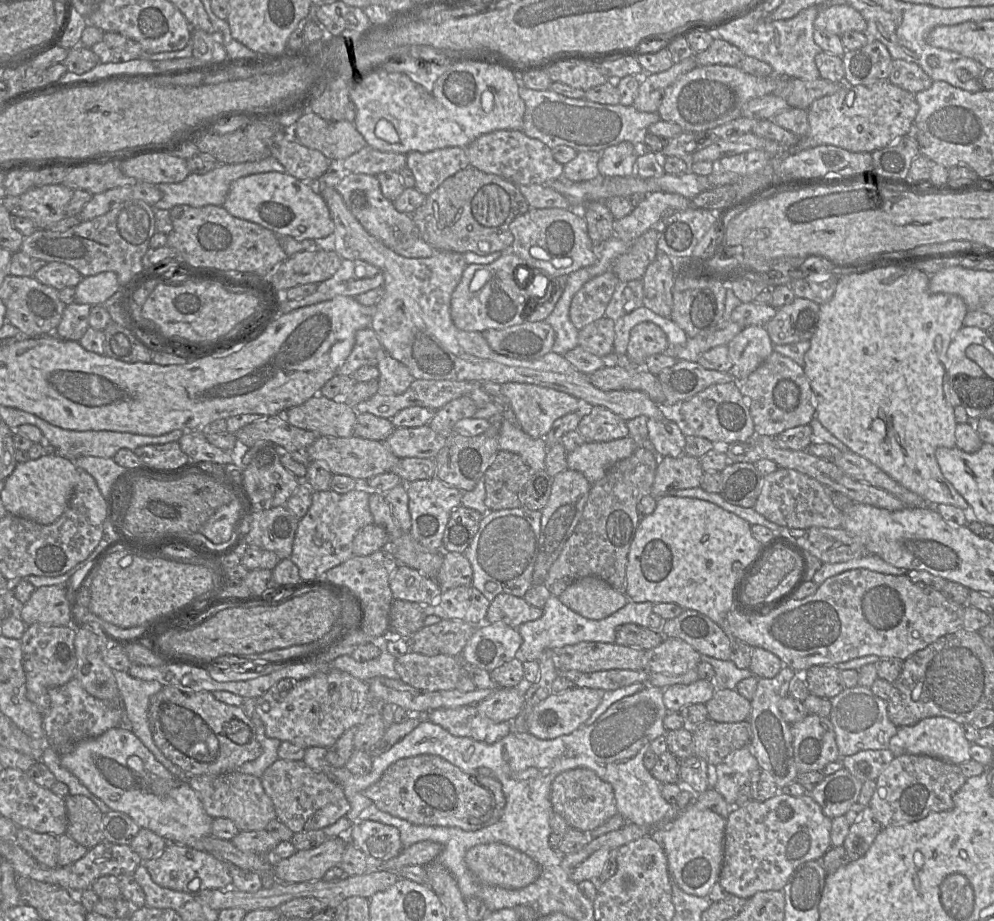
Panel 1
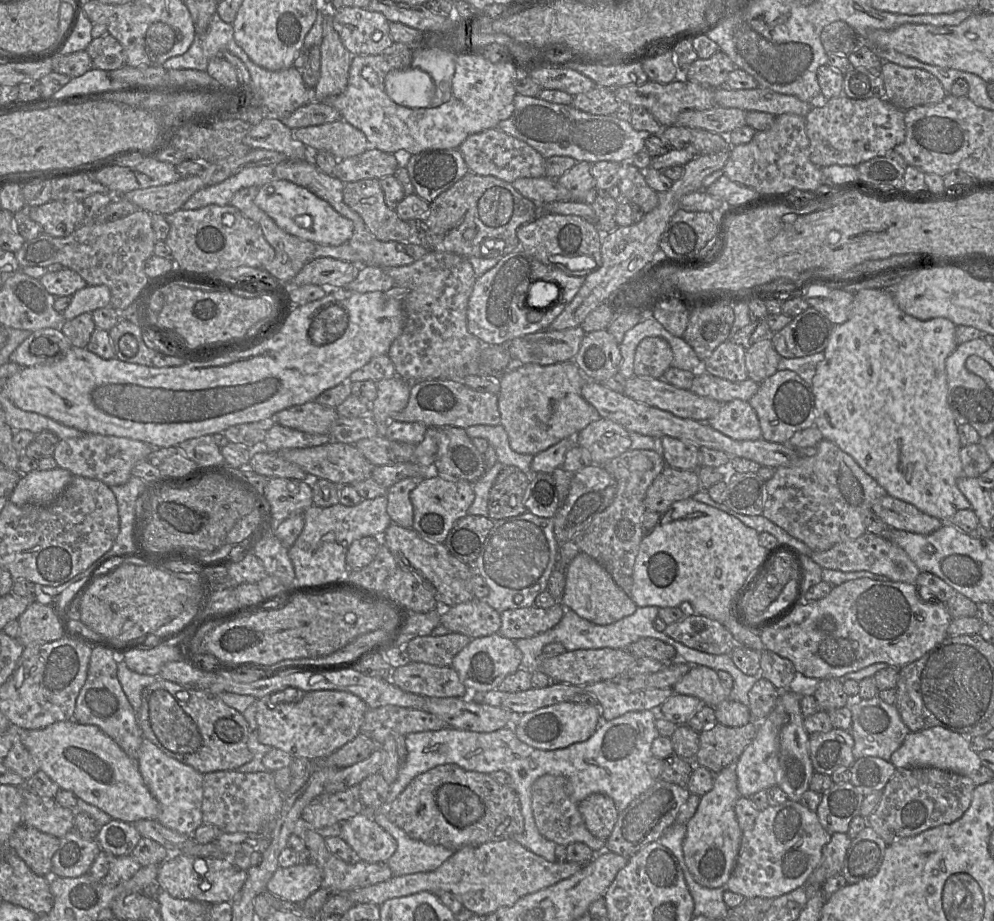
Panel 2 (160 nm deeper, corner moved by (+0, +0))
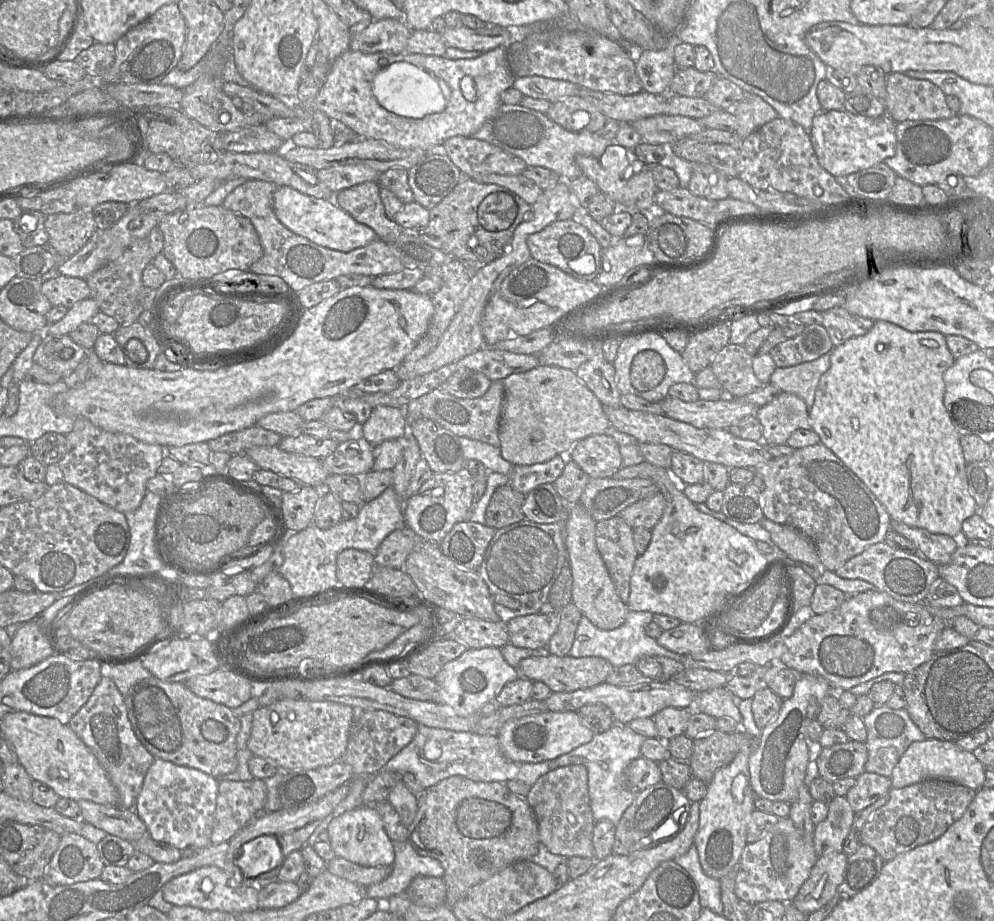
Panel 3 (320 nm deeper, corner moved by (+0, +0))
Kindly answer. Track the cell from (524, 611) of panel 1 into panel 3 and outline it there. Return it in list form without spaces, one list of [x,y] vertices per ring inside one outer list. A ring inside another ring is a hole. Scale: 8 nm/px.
[[[558,611],[512,618],[506,624],[509,643],[518,648],[544,650],[558,625]]]

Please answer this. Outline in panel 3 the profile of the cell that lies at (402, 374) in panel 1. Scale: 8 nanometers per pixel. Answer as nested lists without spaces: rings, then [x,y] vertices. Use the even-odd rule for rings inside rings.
[[[379,405],[372,409],[369,419],[362,425],[363,437],[374,446],[407,433],[405,409],[398,407]]]

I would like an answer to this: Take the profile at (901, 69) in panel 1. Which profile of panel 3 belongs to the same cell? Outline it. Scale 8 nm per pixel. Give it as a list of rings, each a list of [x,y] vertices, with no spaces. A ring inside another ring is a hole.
[[[900,72],[886,78],[886,115],[896,123],[949,119],[956,114],[948,106],[946,94],[931,81],[911,78]]]

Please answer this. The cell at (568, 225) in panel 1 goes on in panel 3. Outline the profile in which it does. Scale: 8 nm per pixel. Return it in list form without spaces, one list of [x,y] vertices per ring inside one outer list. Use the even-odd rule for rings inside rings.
[[[572,219],[555,221],[543,230],[528,236],[526,242],[532,258],[542,263],[555,266],[563,272],[572,275],[577,280],[595,281],[601,272],[602,247],[586,227]],[[585,255],[594,256],[595,271],[592,274],[579,274],[569,266],[570,261],[581,259]]]

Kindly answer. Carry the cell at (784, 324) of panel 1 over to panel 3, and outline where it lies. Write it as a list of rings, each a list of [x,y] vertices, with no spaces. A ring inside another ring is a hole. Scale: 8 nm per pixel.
[[[822,324],[805,325],[801,334],[774,346],[769,354],[777,367],[791,367],[831,353],[834,345]]]

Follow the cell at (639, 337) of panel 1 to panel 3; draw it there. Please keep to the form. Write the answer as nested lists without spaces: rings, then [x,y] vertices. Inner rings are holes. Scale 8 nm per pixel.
[[[654,350],[640,351],[630,369],[631,384],[637,392],[651,391],[664,379],[666,365],[662,356]]]

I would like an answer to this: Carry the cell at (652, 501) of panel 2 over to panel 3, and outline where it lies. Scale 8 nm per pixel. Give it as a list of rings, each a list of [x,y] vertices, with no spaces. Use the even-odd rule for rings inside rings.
[[[658,492],[623,509],[617,516],[620,516],[633,529],[642,527],[652,532],[662,518],[665,507],[664,496]]]

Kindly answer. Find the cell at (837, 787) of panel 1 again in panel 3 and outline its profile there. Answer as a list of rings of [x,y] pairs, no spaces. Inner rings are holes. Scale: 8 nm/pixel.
[[[837,796],[828,805],[826,819],[815,826],[813,846],[819,857],[843,851],[843,843],[852,829],[855,812],[845,796]]]

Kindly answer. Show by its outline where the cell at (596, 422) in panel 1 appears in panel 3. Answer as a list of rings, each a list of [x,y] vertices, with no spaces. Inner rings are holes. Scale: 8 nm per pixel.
[[[608,433],[583,438],[566,456],[591,479],[613,477],[622,466],[620,447]]]

